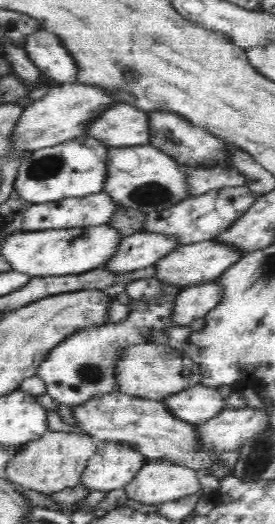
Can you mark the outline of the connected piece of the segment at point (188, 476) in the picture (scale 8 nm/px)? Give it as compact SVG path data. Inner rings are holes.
M151 459L124 488L129 498L158 504L203 494L200 474L166 459Z

